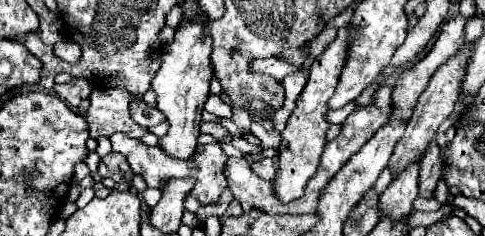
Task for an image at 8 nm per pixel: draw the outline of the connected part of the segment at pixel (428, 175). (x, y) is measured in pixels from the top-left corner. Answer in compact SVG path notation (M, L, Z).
M431 140L427 152L427 156L423 156L421 162L421 184L419 184L419 194L423 194L425 198L431 198L431 190L435 190L441 172L443 172L443 158L441 158L441 146Z

